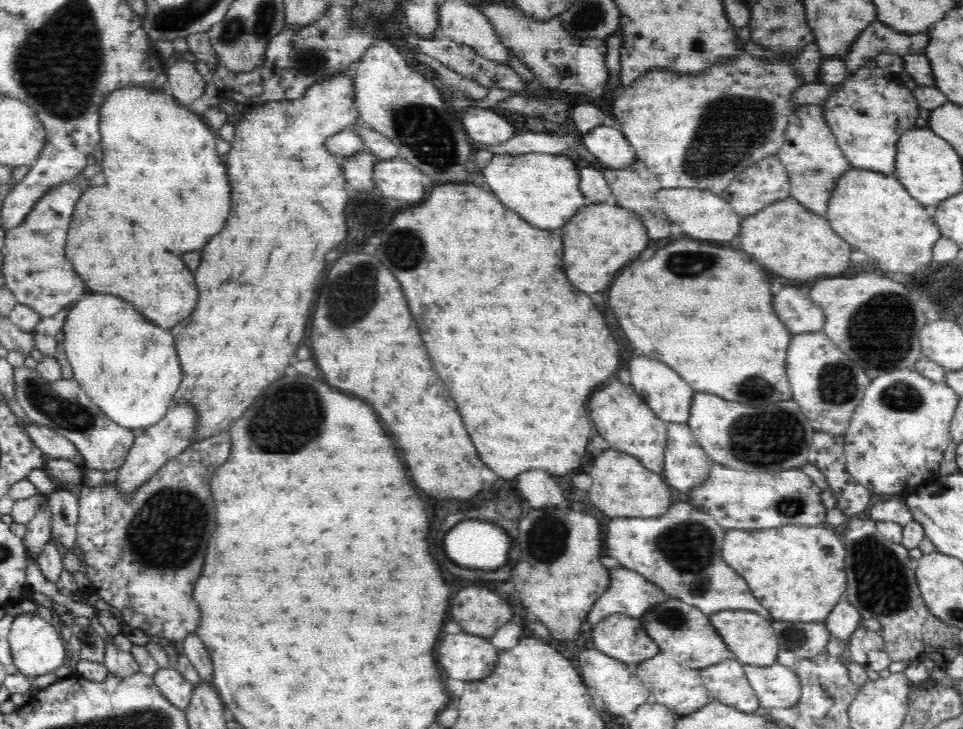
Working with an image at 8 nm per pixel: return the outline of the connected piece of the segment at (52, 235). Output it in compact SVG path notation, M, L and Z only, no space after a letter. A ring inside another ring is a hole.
M74 180L63 182L56 185L54 189L48 190L34 202L34 208L26 214L24 220L18 226L8 230L4 238L6 243L1 251L4 255L1 270L5 286L13 292L18 303L29 306L42 318L54 316L60 310L66 310L70 304L76 304L78 300L82 300L84 290L87 288L65 254L66 230L70 226L74 204L78 202L78 198L84 191L82 188L84 188L84 183L81 180Z

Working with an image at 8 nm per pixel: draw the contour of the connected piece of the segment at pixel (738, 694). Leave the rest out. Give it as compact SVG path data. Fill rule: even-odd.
M727 659L699 670L702 685L713 698L742 712L762 712L758 697L750 686L742 663Z

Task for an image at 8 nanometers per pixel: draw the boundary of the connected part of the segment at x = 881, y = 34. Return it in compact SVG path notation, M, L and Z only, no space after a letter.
M878 20L864 28L858 40L852 44L847 54L846 71L856 74L864 68L866 60L876 58L878 54L898 54L902 56L923 55L929 45L929 33L901 33L880 24Z

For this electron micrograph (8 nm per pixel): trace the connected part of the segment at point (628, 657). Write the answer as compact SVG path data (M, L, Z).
M608 616L593 626L591 634L594 648L627 665L638 665L662 653L641 620L630 616Z

